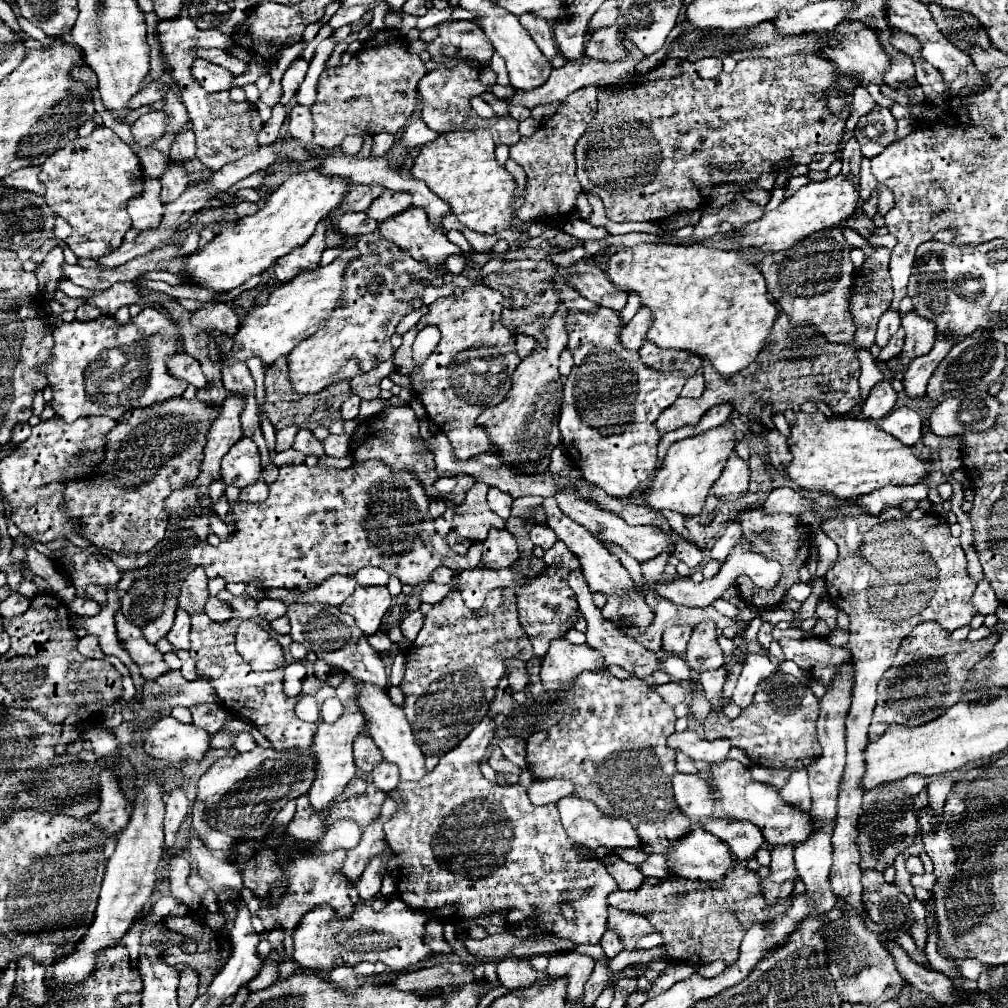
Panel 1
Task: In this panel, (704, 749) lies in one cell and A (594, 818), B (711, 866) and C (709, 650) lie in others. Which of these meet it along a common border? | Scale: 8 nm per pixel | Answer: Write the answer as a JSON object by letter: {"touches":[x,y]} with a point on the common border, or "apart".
{"A":"apart","B":"apart","C":"apart"}

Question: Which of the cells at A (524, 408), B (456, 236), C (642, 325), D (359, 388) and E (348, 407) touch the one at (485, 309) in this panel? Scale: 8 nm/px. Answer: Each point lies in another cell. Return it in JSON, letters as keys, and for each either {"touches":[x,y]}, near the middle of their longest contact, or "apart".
{"A":{"touches":[494,407]},"B":"apart","C":"apart","D":{"touches":[393,363]},"E":"apart"}

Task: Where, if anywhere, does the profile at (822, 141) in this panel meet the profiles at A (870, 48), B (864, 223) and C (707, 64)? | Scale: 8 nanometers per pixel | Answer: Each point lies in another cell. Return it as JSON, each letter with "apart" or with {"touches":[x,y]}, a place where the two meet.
{"A":{"touches":[831,61]},"B":"apart","C":{"touches":[703,78]}}

